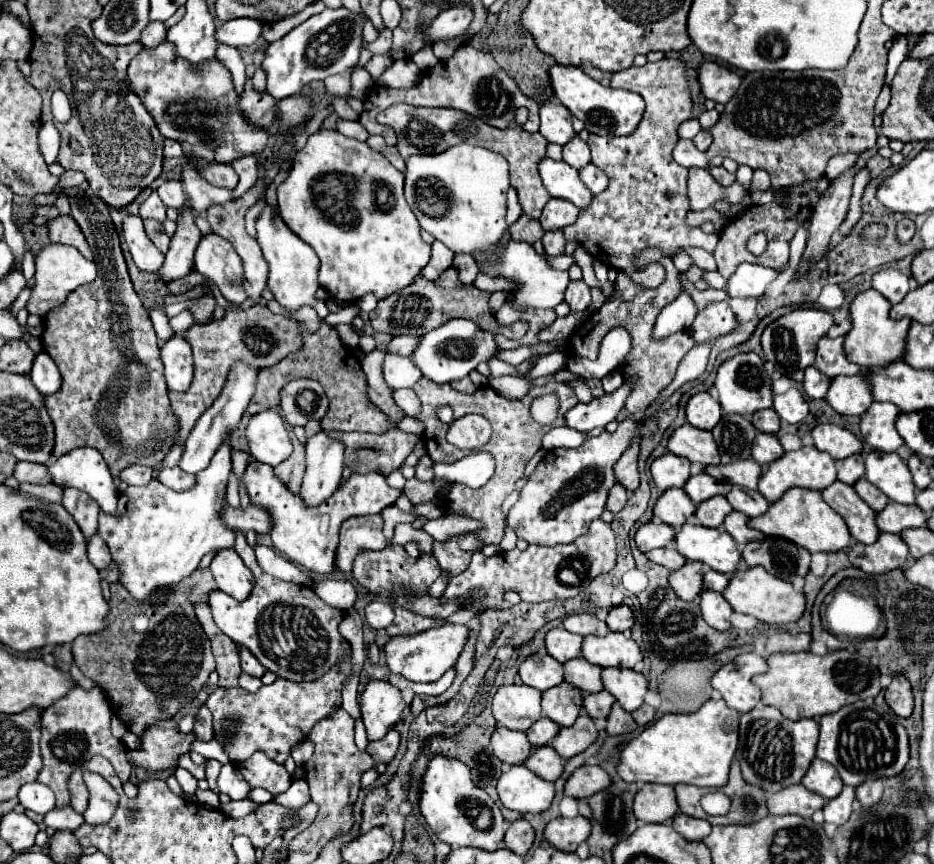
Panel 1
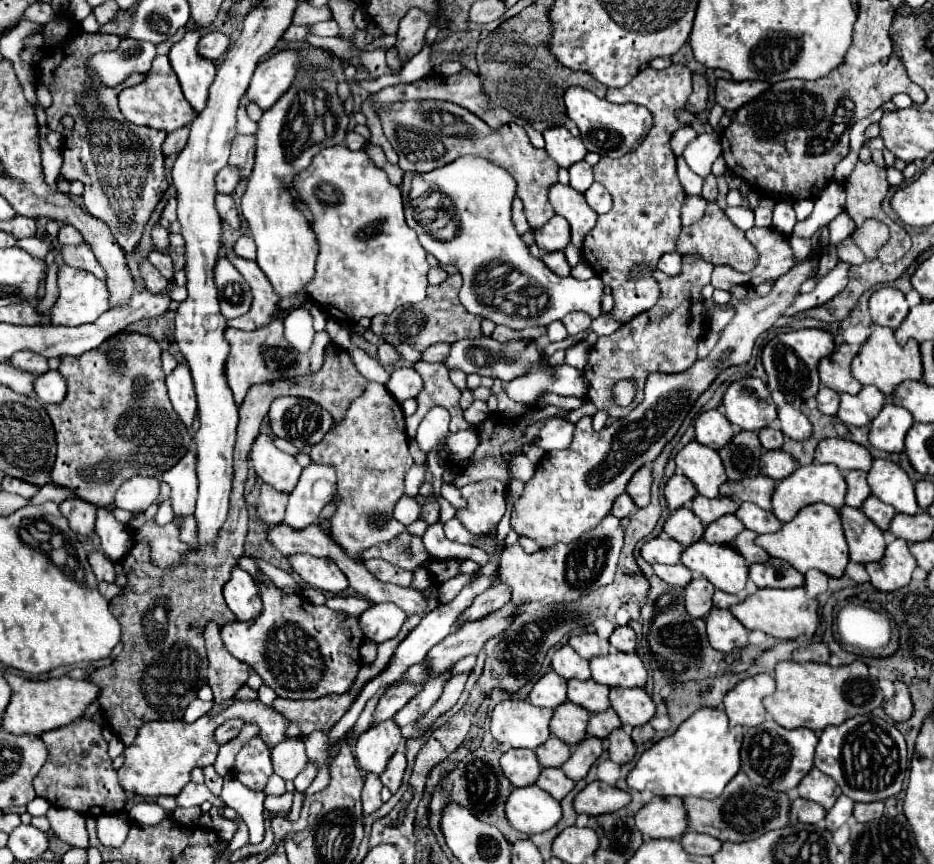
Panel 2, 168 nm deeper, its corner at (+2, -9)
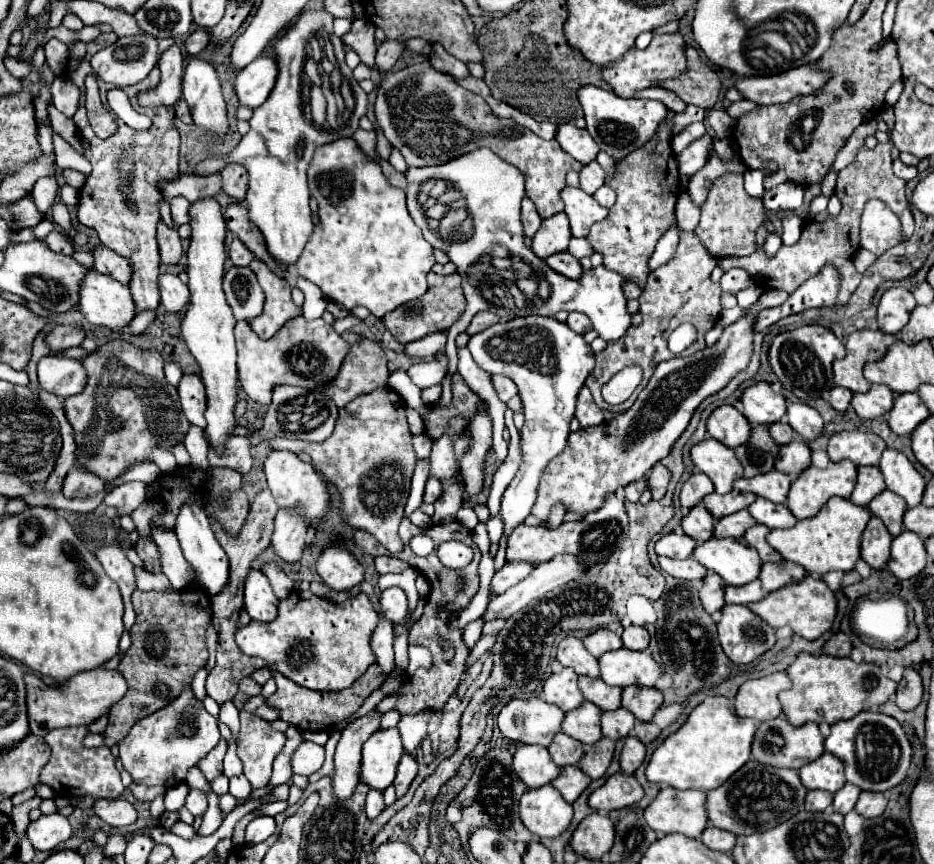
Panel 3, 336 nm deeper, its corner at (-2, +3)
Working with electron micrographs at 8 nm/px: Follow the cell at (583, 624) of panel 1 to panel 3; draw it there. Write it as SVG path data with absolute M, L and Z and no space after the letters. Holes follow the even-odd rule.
M600 628L600 630L584 636L582 642L584 642L586 650L596 658L600 658L608 650L618 650L618 646L622 646L622 640L608 628Z

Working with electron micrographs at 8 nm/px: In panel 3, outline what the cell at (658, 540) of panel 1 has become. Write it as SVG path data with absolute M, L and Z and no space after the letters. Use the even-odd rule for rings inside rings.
M670 532L670 534L664 534L660 540L656 540L656 554L686 560L690 558L694 546L696 542L690 536L682 532Z

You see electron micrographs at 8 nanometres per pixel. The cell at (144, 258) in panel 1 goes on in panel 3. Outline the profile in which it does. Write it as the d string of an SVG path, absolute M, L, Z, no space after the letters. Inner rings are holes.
M160 274L158 290L162 306L168 312L178 312L188 304L188 286L174 274Z

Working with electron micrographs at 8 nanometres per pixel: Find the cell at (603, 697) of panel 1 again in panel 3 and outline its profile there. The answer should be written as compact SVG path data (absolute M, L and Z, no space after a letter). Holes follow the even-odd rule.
M626 708L602 712L602 734L612 740L626 738L628 732L634 728L634 722L636 718Z

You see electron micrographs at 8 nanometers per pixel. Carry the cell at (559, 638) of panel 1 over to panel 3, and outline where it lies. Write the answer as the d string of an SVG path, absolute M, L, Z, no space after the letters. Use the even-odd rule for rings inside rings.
M566 636L558 644L558 656L556 658L562 666L574 668L574 672L580 676L590 676L590 678L600 676L598 660L584 648L582 640L576 636Z

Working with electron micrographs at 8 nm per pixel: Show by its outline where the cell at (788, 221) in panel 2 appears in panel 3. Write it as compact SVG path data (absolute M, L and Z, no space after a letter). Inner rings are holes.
M786 210L786 216L782 218L782 242L784 244L796 244L802 232L804 220L798 218L794 210Z

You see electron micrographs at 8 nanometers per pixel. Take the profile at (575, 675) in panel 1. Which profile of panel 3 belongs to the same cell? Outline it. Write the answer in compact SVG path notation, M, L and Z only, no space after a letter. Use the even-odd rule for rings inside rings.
M578 678L578 688L582 690L584 698L592 704L596 704L602 710L616 710L620 706L620 692L622 688L616 686L606 686L600 678Z

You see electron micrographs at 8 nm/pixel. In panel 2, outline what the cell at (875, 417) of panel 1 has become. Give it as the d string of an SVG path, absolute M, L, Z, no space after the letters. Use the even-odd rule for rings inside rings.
M888 402L870 426L870 442L874 448L890 454L902 452L906 432L910 430L912 424L914 424L914 418L906 408L902 408L900 404Z

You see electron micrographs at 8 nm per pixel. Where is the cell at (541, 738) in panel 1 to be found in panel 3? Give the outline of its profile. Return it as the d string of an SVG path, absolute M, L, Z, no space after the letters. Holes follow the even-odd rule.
M558 732L548 748L554 764L558 766L566 766L566 764L578 764L578 760L584 754L584 746L582 742L566 736L564 732Z

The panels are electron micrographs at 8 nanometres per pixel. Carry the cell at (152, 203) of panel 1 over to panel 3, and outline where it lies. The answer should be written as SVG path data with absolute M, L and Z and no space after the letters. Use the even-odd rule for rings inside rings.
M164 220L158 222L158 246L160 246L160 258L164 264L176 264L182 256L180 236L178 230L170 228Z

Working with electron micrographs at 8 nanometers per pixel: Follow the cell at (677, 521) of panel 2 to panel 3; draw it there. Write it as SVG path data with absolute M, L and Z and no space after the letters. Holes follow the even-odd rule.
M694 506L690 508L690 512L682 518L682 530L692 536L698 544L706 542L712 536L714 530L714 518L712 514L702 508L702 506Z

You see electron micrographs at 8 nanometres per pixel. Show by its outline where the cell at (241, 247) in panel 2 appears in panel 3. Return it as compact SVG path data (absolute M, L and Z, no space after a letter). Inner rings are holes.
M238 238L232 240L228 254L230 254L230 260L234 266L248 266L250 258L254 258L254 254L250 254L250 250L246 250L246 246L242 246L242 242L238 242Z

